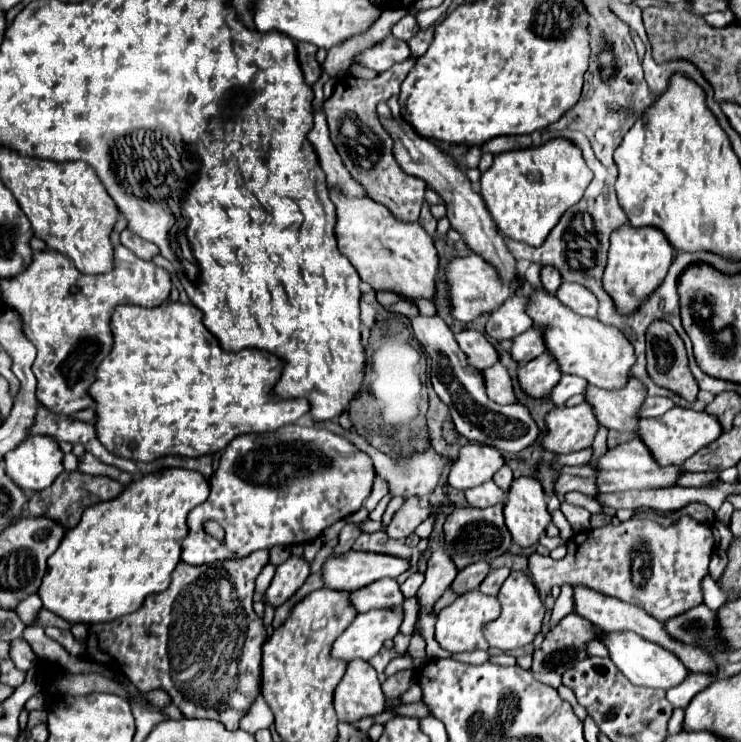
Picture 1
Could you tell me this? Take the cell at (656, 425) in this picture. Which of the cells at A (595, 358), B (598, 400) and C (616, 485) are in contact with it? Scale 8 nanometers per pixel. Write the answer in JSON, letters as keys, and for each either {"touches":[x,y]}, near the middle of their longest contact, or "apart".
{"A":"apart","B":{"touches":[637,426]},"C":{"touches":[652,455]}}

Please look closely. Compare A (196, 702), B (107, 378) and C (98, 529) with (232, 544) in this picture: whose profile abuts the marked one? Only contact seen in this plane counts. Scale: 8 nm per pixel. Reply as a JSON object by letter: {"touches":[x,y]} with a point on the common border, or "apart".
{"A":{"touches":[222,560]},"B":{"touches":[257,432]},"C":{"touches":[188,514]}}

